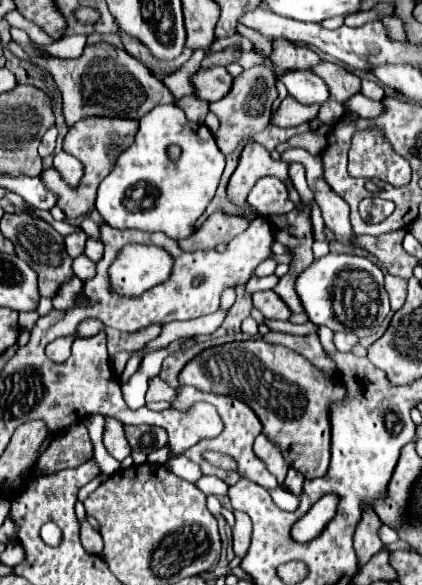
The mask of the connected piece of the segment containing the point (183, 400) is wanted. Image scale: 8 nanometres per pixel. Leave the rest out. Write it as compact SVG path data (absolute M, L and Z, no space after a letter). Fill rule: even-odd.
M179 385L177 397L175 397L175 401L171 403L171 407L173 407L173 409L179 409L179 411L185 411L185 409L189 409L193 403L197 403L197 401L207 401L207 403L215 405L215 409L219 411L219 415L221 415L221 419L223 419L223 423L225 423L225 431L223 431L219 437L215 437L215 439L203 439L203 441L199 441L197 445L193 445L193 447L189 447L187 451L183 451L183 455L189 457L193 463L197 463L197 465L201 467L201 473L203 473L203 475L215 475L215 477L223 479L229 487L239 481L239 475L245 475L247 479L251 479L253 483L257 483L257 485L261 485L261 487L265 487L265 489L277 489L277 487L279 487L277 479L267 471L265 463L259 461L257 455L253 455L253 441L255 441L255 437L257 437L257 435L261 433L261 429L263 429L259 417L255 415L255 411L253 411L247 403L243 403L241 399L235 399L235 397L231 397L231 395L205 393L205 391L199 391L199 389L195 389L195 387L189 387L189 385ZM207 449L223 451L223 453L235 457L235 461L239 463L239 471L237 471L237 473L219 471L217 467L211 467L209 463L203 463L203 459L199 459L199 455L201 455L203 451L207 451Z

